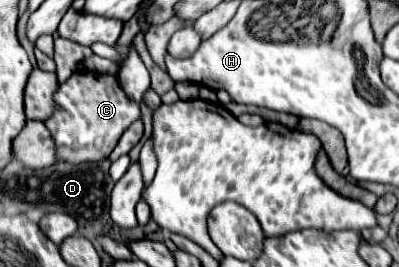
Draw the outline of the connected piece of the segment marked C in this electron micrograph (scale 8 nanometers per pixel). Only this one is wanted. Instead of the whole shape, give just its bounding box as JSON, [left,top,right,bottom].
[44,70,140,162]

